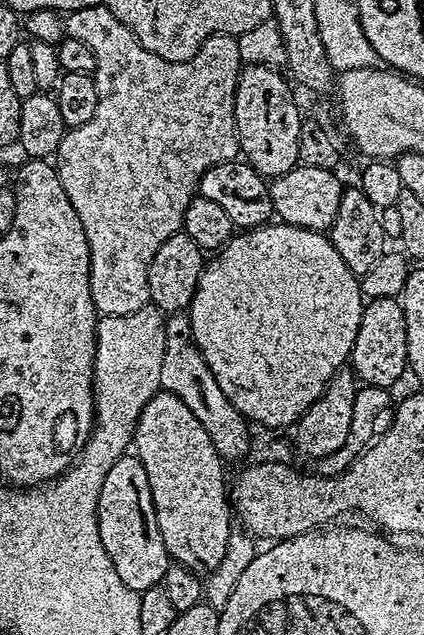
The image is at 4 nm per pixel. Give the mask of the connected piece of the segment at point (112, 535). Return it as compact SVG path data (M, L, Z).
M134 453L124 454L105 475L105 484L101 484L99 493L99 531L101 544L105 544L117 576L121 576L129 588L142 592L162 583L169 565L167 549L165 540L161 540L161 528L157 528L149 476L145 476L145 468Z

